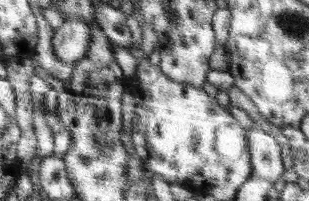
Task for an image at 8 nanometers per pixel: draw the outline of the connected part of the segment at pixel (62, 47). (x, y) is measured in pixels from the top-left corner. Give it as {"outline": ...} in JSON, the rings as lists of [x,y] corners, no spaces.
{"outline":[[[80,17],[63,20],[53,36],[53,54],[63,64],[75,63],[85,57],[91,45],[91,29]]]}

